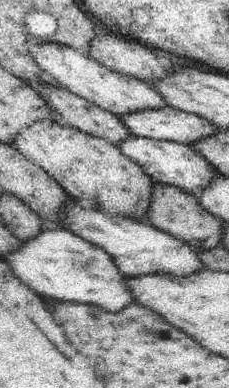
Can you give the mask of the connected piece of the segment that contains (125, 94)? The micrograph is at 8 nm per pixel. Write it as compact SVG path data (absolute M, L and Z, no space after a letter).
M29 42L28 50L35 63L50 77L53 77L59 86L110 111L115 116L169 106L161 94L157 93L149 83L114 72L101 62L87 57L72 47L57 43Z

